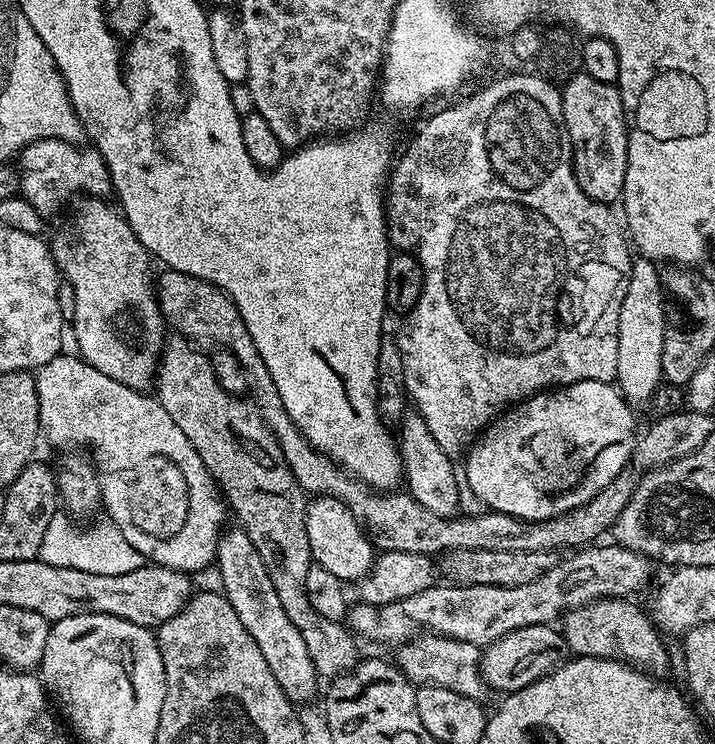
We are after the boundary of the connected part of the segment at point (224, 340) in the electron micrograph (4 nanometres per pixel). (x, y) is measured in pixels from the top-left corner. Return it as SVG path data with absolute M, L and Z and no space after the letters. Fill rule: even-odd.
M171 270L161 273L160 280L158 276L154 287L165 321L171 327L173 324L176 327L173 329L179 335L185 336L193 345L212 344L213 349L225 348L230 354L234 354L234 358L238 358L238 366L246 370L247 395L256 405L266 426L270 426L270 430L275 434L278 446L286 458L286 466L290 466L298 486L313 497L333 496L343 502L380 552L409 552L432 558L435 557L435 552L443 554L454 550L553 552L561 550L562 547L571 549L575 546L588 546L595 541L592 540L595 536L607 533L611 529L618 514L632 497L633 477L621 474L610 487L604 488L581 508L555 516L552 520L533 522L518 520L508 514L491 510L485 510L477 516L459 514L448 519L426 510L425 506L422 506L421 502L416 502L407 491L378 492L369 484L353 480L340 465L334 463L323 452L319 452L302 434L302 430L298 430L298 426L294 426L290 414L286 414L286 406L282 406L282 394L278 394L278 386L274 386L274 378L270 378L270 370L266 370L266 362L262 362L262 354L258 354L258 346L254 346L254 338L250 338L250 330L246 330L246 322L242 322L242 314L234 306L228 293L190 274Z

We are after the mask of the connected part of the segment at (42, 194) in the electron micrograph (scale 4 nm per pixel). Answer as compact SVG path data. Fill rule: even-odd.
M39 140L28 144L18 153L20 174L19 195L38 210L38 214L51 218L64 203L80 197L104 198L113 191L112 179L106 162L92 146L67 144L61 140Z

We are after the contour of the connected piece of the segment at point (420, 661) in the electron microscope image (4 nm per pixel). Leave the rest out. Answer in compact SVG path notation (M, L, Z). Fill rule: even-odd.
M420 634L395 649L394 663L413 685L434 684L439 688L454 690L454 694L466 694L466 698L487 701L490 689L480 672L481 645L455 640L449 636Z

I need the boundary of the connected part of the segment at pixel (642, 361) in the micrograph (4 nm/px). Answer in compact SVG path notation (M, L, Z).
M633 259L626 298L622 298L622 314L618 314L618 370L615 383L621 396L632 406L646 403L664 380L662 352L670 329L664 317L666 293L660 284L660 274L661 269L653 261Z

